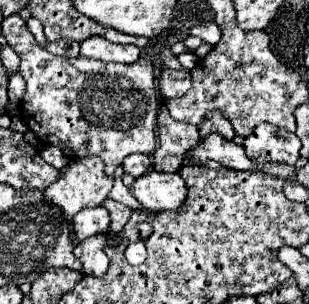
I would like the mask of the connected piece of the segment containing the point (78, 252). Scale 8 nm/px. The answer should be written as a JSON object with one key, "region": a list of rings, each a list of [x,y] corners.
{"region":[[[99,235],[99,237],[89,237],[87,241],[81,241],[73,253],[75,257],[83,263],[83,273],[93,275],[93,277],[103,277],[103,273],[109,267],[109,257],[105,255],[105,247],[111,245],[109,235]]]}

